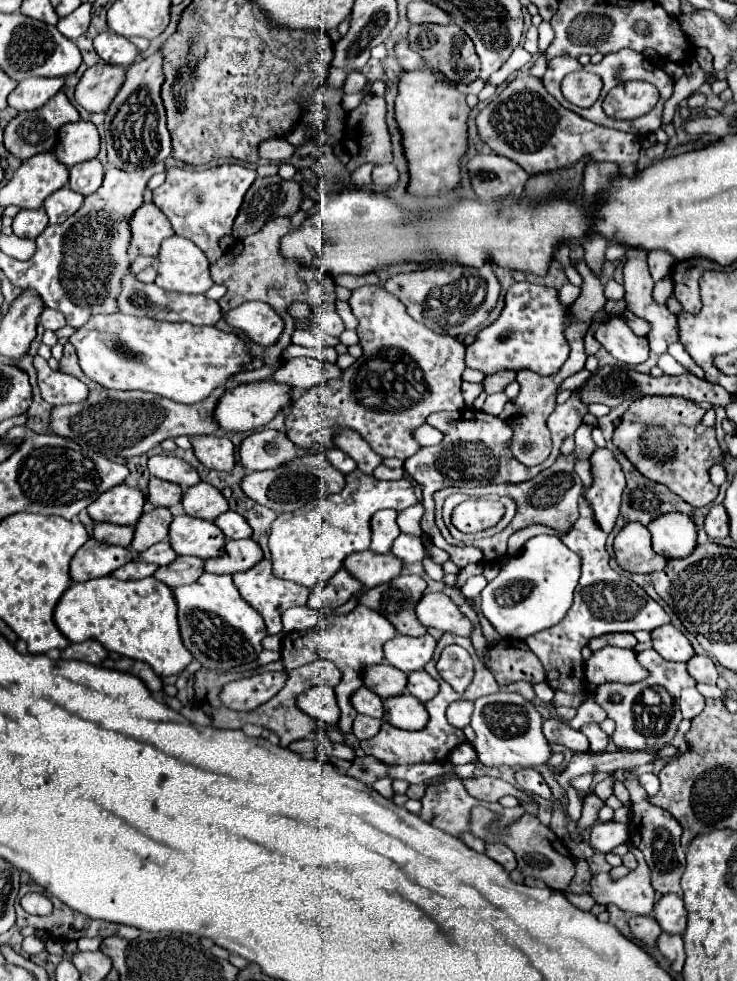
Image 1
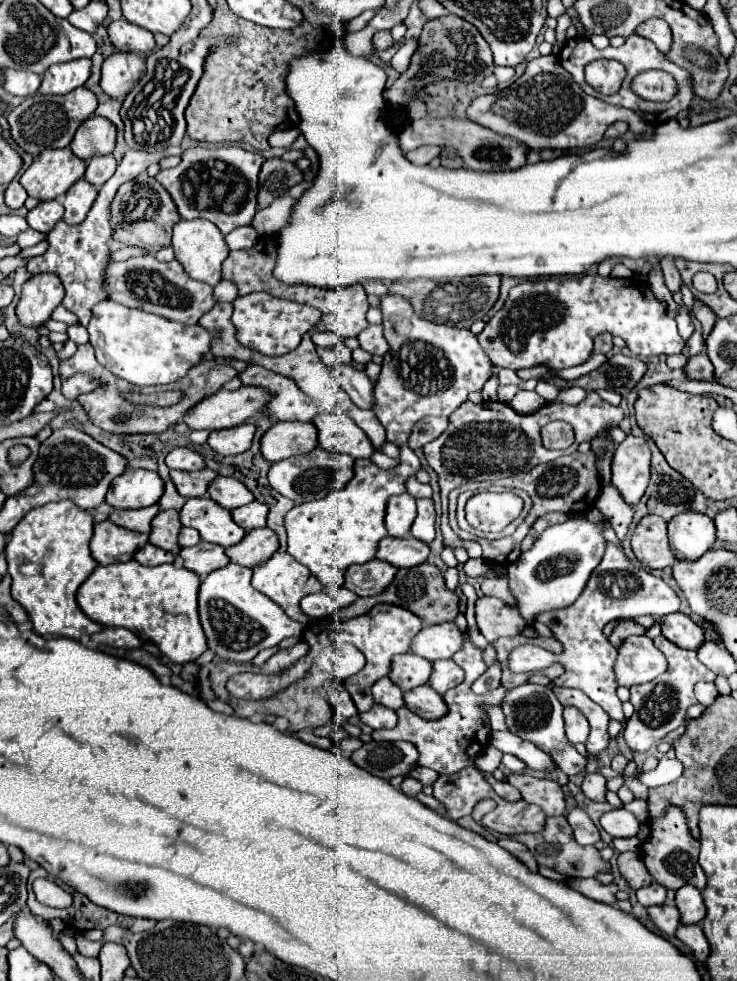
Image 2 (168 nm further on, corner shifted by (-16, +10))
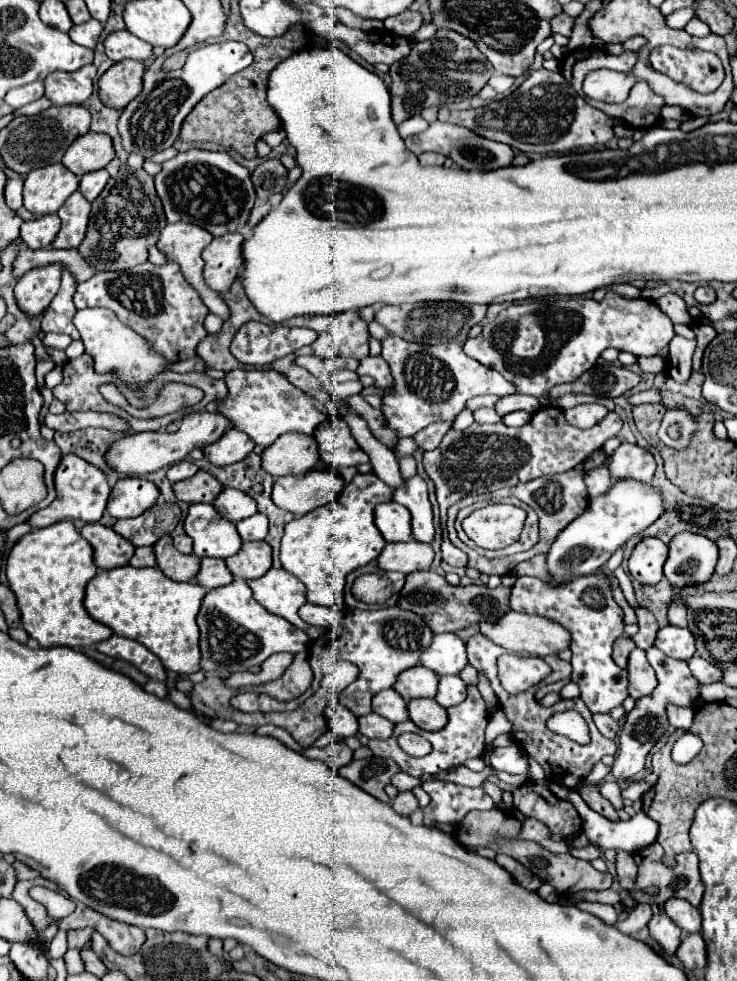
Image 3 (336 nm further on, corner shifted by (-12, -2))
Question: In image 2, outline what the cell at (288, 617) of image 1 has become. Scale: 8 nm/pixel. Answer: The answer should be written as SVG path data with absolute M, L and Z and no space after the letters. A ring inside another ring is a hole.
M320 591L320 593L312 593L312 595L306 595L306 597L302 599L300 605L302 605L302 611L304 611L306 615L310 615L310 617L332 615L332 613L338 609L336 601L334 601L328 593L324 593L324 591Z

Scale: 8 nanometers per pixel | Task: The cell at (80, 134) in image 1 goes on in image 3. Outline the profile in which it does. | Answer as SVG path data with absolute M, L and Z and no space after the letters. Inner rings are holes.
M88 131L72 147L64 153L62 163L78 177L82 177L88 171L96 171L106 167L114 159L114 147L112 139L104 133Z

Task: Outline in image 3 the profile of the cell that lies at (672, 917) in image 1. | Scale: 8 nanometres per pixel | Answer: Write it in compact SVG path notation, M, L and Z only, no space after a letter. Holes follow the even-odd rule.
M668 899L664 903L664 911L666 915L686 933L698 933L700 931L700 913L696 907L692 907L688 901L684 899Z

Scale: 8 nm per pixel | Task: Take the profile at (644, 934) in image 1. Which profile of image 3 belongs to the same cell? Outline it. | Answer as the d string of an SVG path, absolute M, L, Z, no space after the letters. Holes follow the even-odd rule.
M654 915L650 919L650 923L648 923L648 929L650 929L650 937L656 943L660 943L660 947L666 953L670 953L670 955L676 953L676 949L680 945L682 931L680 931L680 927L672 919L668 919L666 915Z

